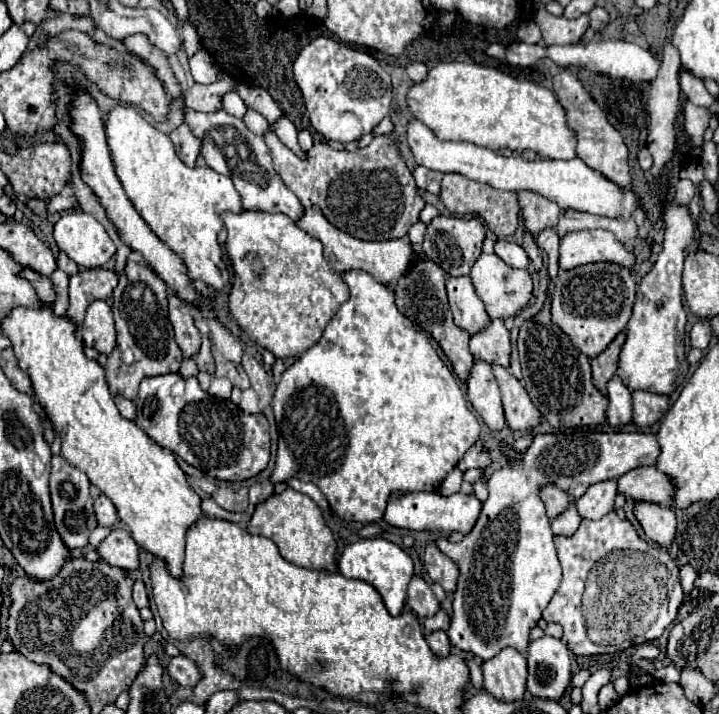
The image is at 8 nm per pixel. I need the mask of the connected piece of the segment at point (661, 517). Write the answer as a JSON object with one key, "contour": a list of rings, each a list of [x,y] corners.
{"contour":[[[635,503],[635,517],[641,523],[647,539],[657,543],[659,547],[669,547],[675,539],[675,513],[669,507],[653,505],[653,503]]]}

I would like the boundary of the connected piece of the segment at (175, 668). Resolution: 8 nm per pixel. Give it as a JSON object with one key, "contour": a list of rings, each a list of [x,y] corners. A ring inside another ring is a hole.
{"contour":[[[179,655],[179,657],[171,657],[169,665],[167,665],[167,673],[181,685],[181,687],[189,687],[193,689],[199,681],[201,681],[201,671],[199,667],[195,665],[195,661],[191,661],[189,657],[185,655]]]}

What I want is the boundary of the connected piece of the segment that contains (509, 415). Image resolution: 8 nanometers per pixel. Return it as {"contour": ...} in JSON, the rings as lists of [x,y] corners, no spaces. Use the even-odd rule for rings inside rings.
{"contour":[[[493,365],[495,379],[501,387],[503,397],[503,409],[507,425],[513,431],[531,431],[541,423],[541,413],[527,395],[525,387],[511,375],[509,369]]]}

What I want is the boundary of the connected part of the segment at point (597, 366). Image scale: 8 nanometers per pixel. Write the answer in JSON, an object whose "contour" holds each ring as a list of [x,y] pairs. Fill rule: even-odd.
{"contour":[[[621,331],[615,341],[595,359],[591,359],[591,367],[593,367],[593,383],[595,387],[605,395],[607,393],[607,381],[615,375],[617,367],[619,367],[619,353],[621,353],[621,347],[625,343],[625,337],[627,333]]]}

